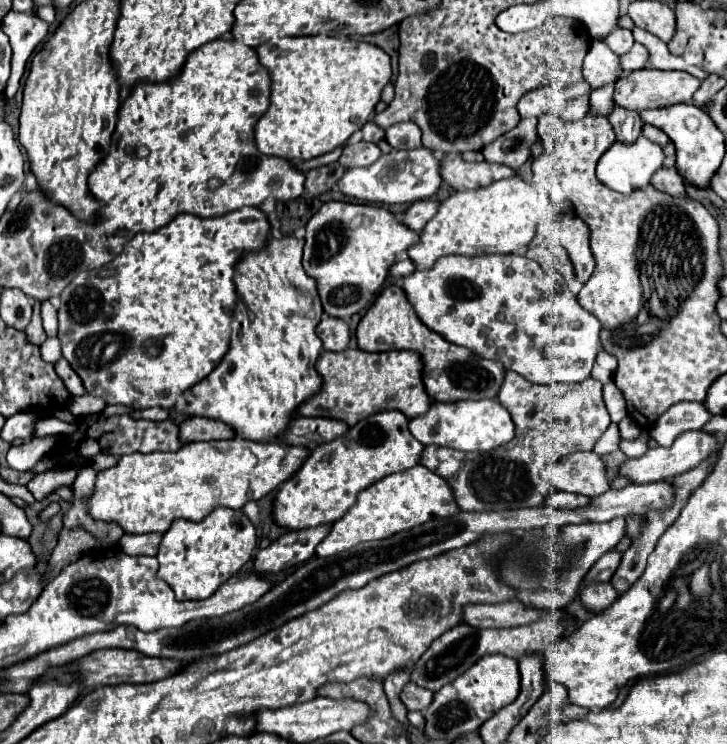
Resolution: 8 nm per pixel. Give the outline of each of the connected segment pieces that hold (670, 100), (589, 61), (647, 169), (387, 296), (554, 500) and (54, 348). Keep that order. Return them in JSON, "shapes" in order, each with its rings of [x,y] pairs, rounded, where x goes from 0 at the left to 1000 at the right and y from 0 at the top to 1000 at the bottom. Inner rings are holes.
{"shapes":[[[[889,91],[889,94],[872,94],[867,102],[853,105],[847,110],[847,124],[845,124],[845,134],[850,142],[864,145],[864,148],[894,148],[894,145],[916,145],[924,140],[935,140],[935,137],[952,137],[955,124],[963,118],[963,108],[949,102],[946,97],[930,97],[930,94],[900,94],[900,91]]],[[[817,54],[803,78],[801,97],[803,97],[803,108],[814,118],[825,118],[831,113],[845,113],[858,94],[853,89],[850,73],[845,73],[831,56]]],[[[880,183],[872,194],[858,194],[858,191],[845,191],[831,210],[823,215],[820,223],[820,237],[828,247],[834,247],[836,253],[853,258],[853,261],[869,261],[872,255],[880,253],[891,253],[897,250],[897,237],[902,234],[902,228],[911,226],[913,218],[913,207],[911,199],[894,188],[889,188],[886,183]]],[[[534,384],[509,411],[509,417],[498,425],[490,441],[492,465],[498,470],[520,473],[520,470],[572,470],[583,484],[583,519],[589,532],[597,540],[630,540],[630,538],[663,538],[682,535],[688,519],[693,513],[693,492],[655,478],[638,465],[619,462],[613,454],[586,441],[575,422],[569,419],[558,392],[553,384]]],[[[770,659],[759,661],[759,667],[751,672],[751,680],[770,683],[770,685],[776,685],[776,683],[795,683],[801,677],[806,677],[801,667],[792,667],[792,664],[784,664],[784,661],[770,661]]],[[[66,454],[58,465],[55,465],[55,473],[58,473],[58,481],[69,489],[80,487],[85,481],[85,465],[83,465],[83,457],[80,454]]]]}

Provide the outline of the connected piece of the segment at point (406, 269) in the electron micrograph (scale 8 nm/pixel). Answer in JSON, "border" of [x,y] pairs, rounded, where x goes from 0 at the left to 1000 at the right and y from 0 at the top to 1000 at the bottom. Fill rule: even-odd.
{"border":[[[550,349],[547,355],[542,355],[542,360],[539,360],[539,368],[545,368],[545,371],[564,371],[567,366],[572,363],[572,358],[567,355],[567,349]]]}

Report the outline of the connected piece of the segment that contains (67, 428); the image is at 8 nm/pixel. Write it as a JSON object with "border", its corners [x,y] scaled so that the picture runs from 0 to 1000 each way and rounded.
{"border":[[[77,560],[58,562],[58,565],[50,570],[47,587],[78,583],[98,583],[103,581],[105,577],[106,573],[103,569],[92,569],[78,563]]]}

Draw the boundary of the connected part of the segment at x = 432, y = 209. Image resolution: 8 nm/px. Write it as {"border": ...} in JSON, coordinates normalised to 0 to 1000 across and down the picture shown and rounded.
{"border":[[[578,269],[578,272],[569,272],[569,274],[558,282],[553,298],[558,298],[558,304],[567,306],[567,309],[580,312],[580,306],[586,304],[586,298],[589,298],[594,290],[600,290],[602,274],[605,274],[605,272],[600,272],[600,269]]]}

